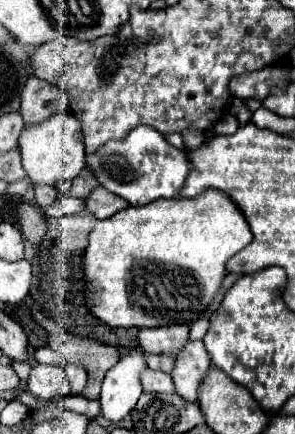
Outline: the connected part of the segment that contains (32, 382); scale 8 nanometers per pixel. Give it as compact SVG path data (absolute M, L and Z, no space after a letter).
M35 364L29 374L27 392L31 392L39 400L59 400L69 396L69 382L65 370L59 366Z

